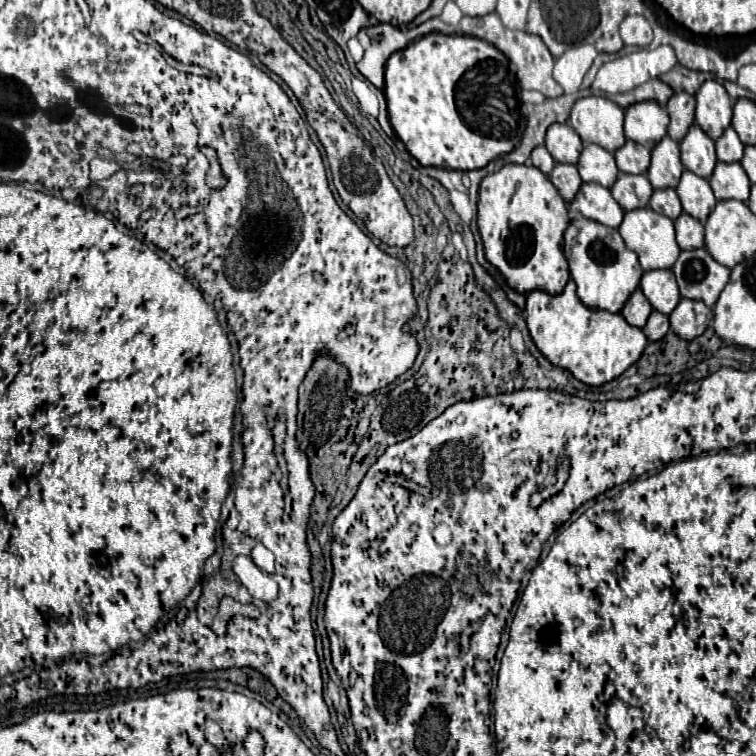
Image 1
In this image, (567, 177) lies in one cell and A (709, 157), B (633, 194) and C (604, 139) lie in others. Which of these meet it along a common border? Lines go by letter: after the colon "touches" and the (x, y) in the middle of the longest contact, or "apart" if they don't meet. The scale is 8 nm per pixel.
A: apart
B: apart
C: apart

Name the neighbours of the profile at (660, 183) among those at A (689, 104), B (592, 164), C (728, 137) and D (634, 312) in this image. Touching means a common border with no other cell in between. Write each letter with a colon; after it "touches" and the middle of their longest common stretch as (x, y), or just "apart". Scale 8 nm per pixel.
A: touches (672, 139)
B: apart
C: apart
D: apart

